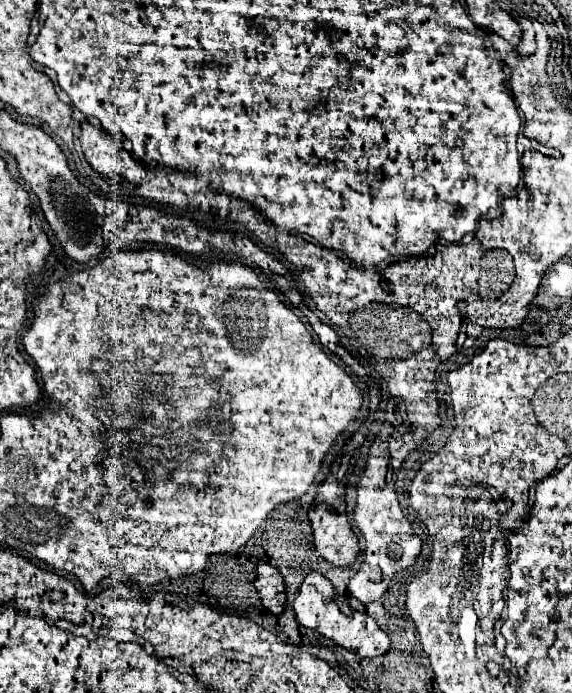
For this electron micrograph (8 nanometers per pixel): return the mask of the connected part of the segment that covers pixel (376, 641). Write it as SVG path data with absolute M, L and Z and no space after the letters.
M308 573L300 593L294 601L294 611L298 617L298 623L302 623L308 629L316 629L318 633L322 633L324 637L332 639L336 645L360 655L360 657L376 657L376 655L384 655L390 651L390 639L388 635L378 627L378 623L358 611L352 611L334 591L332 583L322 575L322 573Z

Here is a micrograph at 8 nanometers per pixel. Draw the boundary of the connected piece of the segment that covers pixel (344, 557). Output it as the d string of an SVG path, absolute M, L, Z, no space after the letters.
M334 473L320 485L318 499L316 499L314 507L308 511L308 519L310 519L310 525L314 529L316 549L328 563L332 563L336 567L348 567L356 561L356 557L360 553L358 537L352 533L352 527L348 523L346 505L344 505L344 489L340 485L336 485Z

